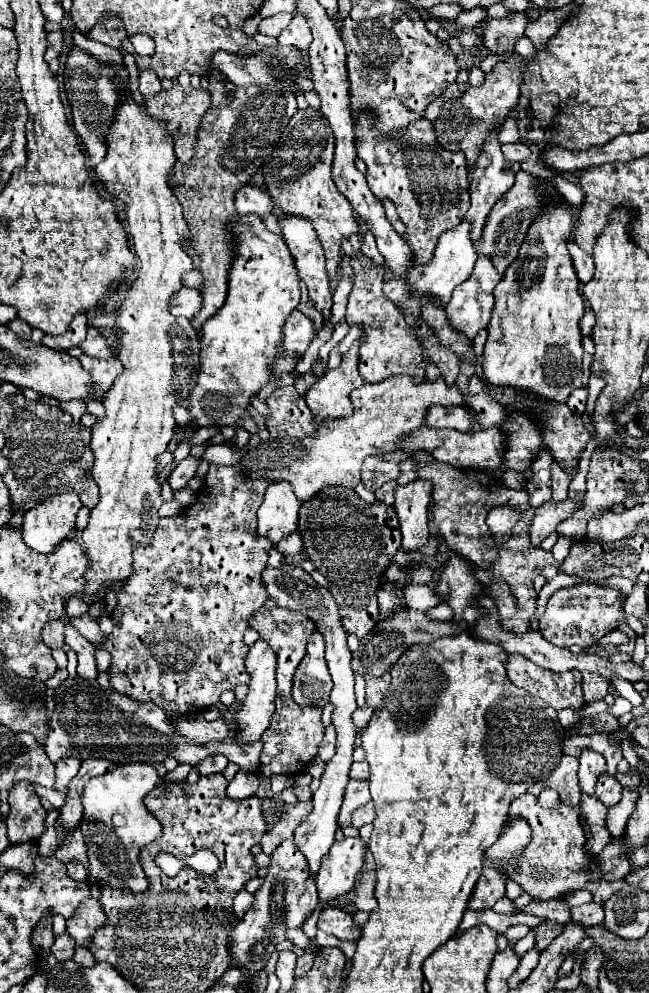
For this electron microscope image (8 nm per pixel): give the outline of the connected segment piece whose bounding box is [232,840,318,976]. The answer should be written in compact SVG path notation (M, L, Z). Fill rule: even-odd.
M292 840L282 842L270 856L270 864L266 868L264 884L254 892L254 906L246 910L244 918L234 928L232 954L238 960L238 966L248 968L254 976L266 966L266 960L276 950L276 942L286 940L288 928L302 928L308 916L318 906L318 888L314 886L314 878L310 878L310 866L306 866L306 858L300 850L296 850Z

